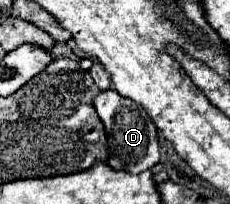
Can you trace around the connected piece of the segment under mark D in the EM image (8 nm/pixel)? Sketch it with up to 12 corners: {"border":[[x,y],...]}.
{"border":[[106,90],[94,108],[108,166],[140,174],[160,162],[156,126],[140,104]]}

